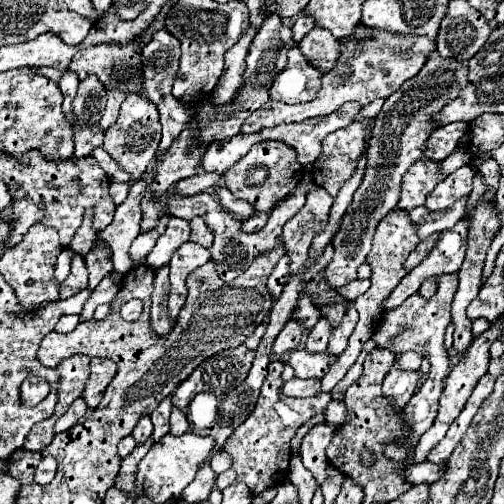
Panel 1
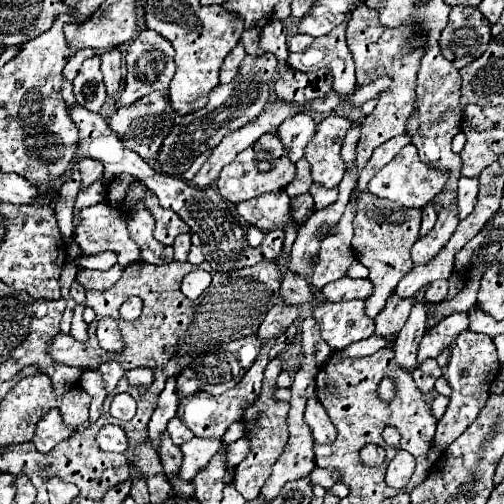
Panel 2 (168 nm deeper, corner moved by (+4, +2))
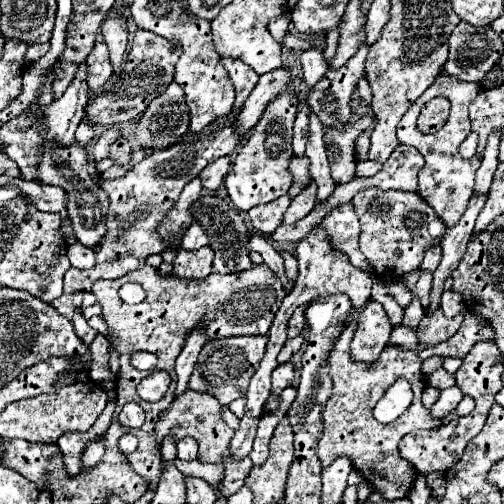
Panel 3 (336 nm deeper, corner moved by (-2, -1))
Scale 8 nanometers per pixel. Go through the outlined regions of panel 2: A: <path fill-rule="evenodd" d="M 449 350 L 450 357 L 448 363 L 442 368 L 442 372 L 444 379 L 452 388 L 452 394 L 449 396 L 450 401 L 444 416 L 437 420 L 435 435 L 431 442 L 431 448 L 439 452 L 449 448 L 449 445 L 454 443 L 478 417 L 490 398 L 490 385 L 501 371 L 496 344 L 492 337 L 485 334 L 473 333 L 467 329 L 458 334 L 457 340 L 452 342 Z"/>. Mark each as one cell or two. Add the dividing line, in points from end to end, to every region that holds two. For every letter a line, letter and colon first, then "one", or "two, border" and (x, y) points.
A: one

